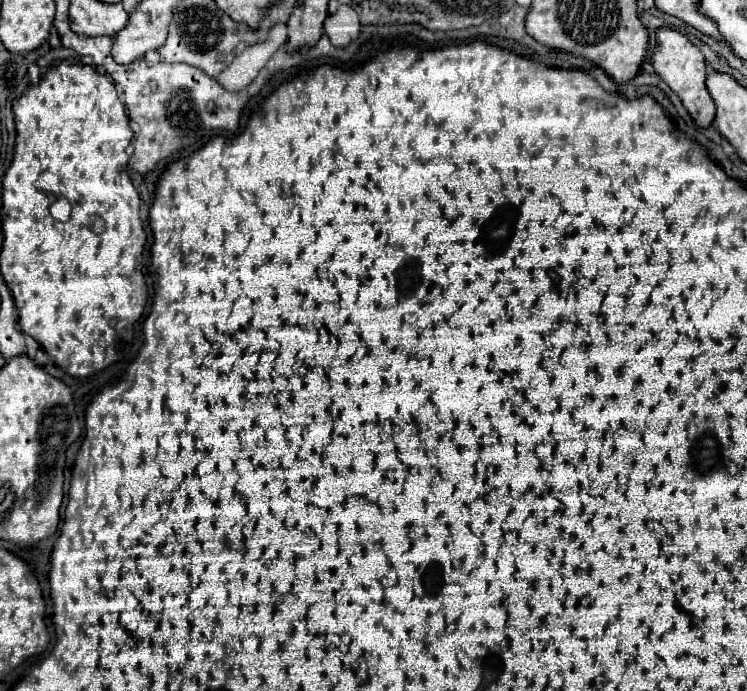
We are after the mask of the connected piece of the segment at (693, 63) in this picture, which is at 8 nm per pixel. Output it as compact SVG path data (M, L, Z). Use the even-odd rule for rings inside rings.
M657 29L657 49L651 57L655 73L679 95L683 107L689 111L699 127L709 127L715 119L715 103L705 87L707 63L699 47L695 47L683 33L673 29Z

